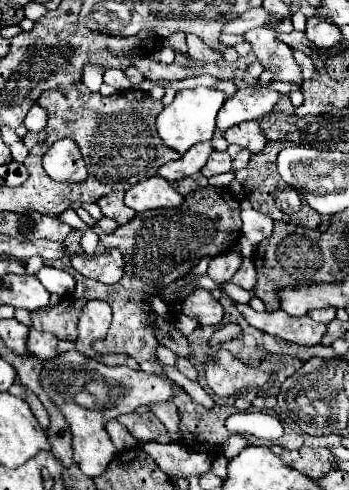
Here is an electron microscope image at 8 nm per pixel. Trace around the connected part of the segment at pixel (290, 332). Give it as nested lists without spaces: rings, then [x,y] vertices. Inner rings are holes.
[[[240,303],[236,307],[252,327],[258,327],[270,335],[276,335],[296,345],[318,345],[326,331],[324,323],[316,323],[308,315],[290,317],[286,311],[256,313],[250,305],[240,305]]]

